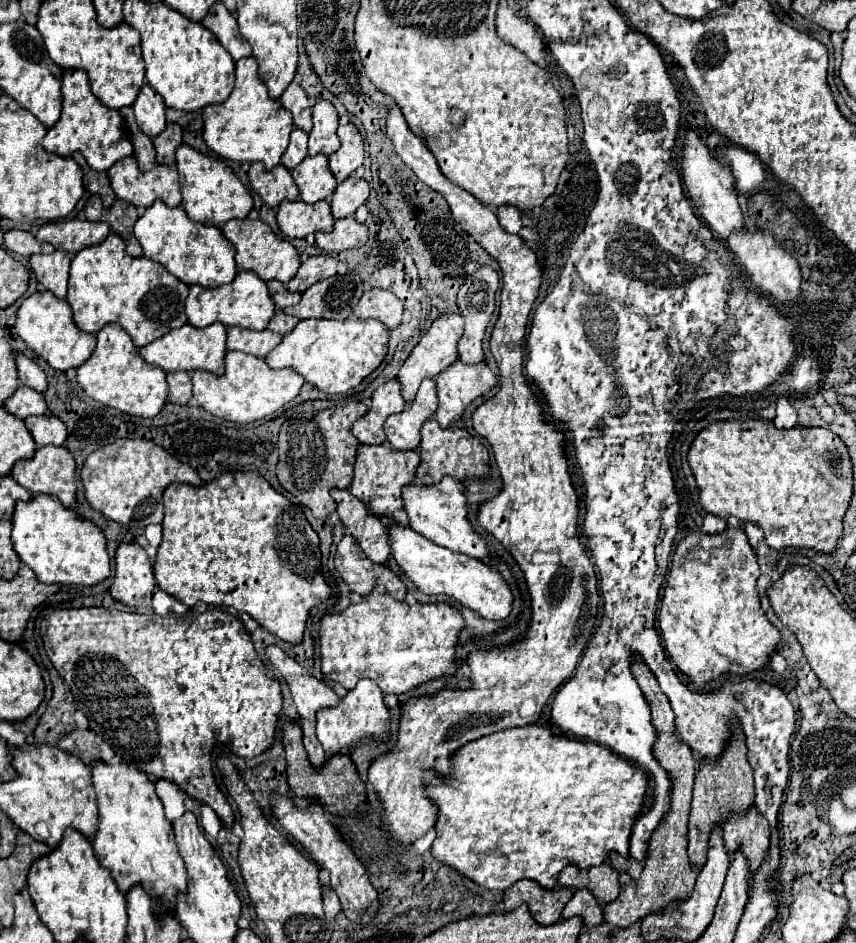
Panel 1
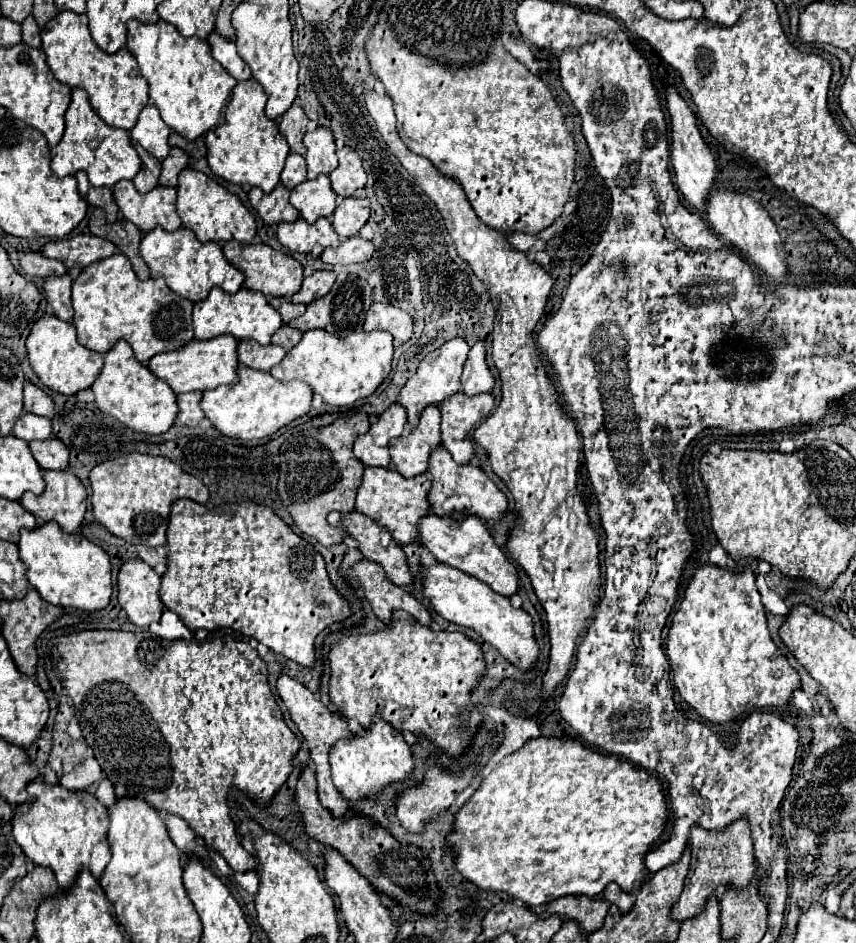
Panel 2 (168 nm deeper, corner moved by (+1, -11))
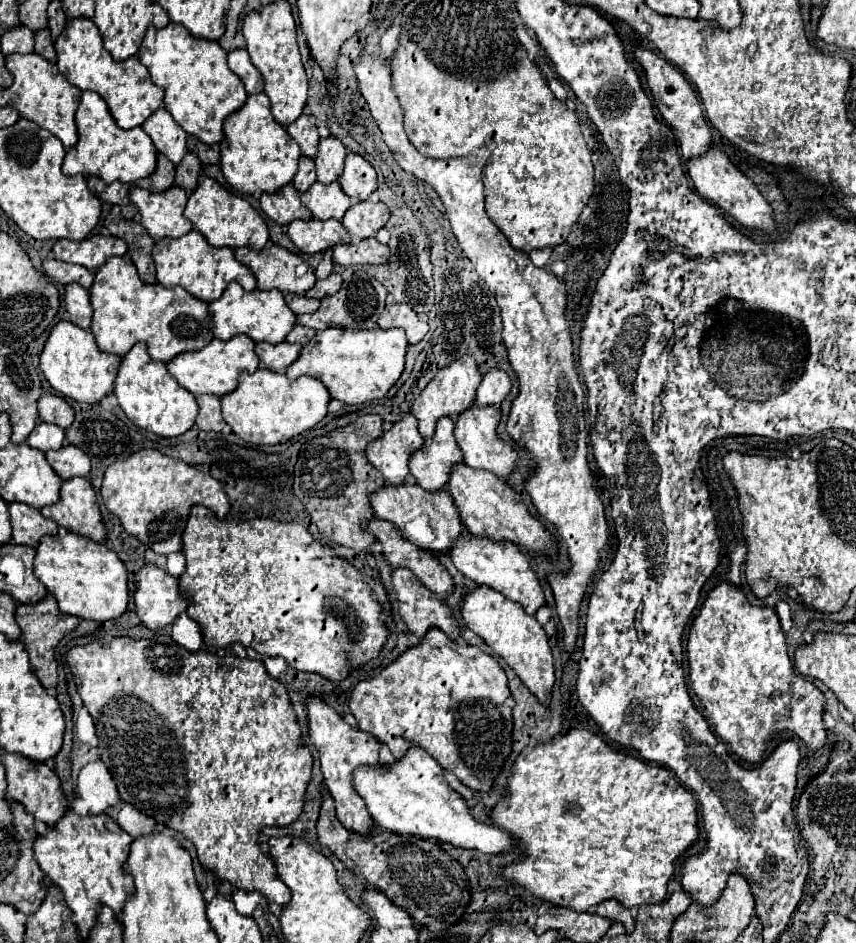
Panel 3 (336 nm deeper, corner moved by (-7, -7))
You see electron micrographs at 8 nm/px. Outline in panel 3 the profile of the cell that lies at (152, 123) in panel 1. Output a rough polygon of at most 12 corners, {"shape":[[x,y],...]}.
{"shape":[[166,109],[142,129],[174,165],[186,155],[188,135]]}

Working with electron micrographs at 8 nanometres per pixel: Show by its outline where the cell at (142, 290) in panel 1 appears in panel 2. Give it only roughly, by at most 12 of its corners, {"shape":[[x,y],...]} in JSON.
{"shape":[[122,253],[72,283],[78,343],[136,359],[194,339],[192,301]]}

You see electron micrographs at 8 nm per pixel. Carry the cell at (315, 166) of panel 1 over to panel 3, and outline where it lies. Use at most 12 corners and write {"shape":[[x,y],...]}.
{"shape":[[314,183],[300,199],[320,221],[342,219],[350,199],[338,183]]}

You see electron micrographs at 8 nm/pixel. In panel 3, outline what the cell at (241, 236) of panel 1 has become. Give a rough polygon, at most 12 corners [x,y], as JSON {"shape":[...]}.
{"shape":[[280,245],[240,247],[258,289],[306,293],[314,269]]}

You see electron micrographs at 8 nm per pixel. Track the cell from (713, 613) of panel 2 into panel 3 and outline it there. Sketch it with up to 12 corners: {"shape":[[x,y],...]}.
{"shape":[[708,593],[690,689],[760,763],[774,737],[826,745],[826,697],[794,673],[772,607]]}

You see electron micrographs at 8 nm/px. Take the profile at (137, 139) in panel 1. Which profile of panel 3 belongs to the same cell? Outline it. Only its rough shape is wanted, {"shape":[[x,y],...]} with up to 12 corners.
{"shape":[[158,155],[154,175],[134,183],[154,193],[166,191],[174,183],[176,165]]}

